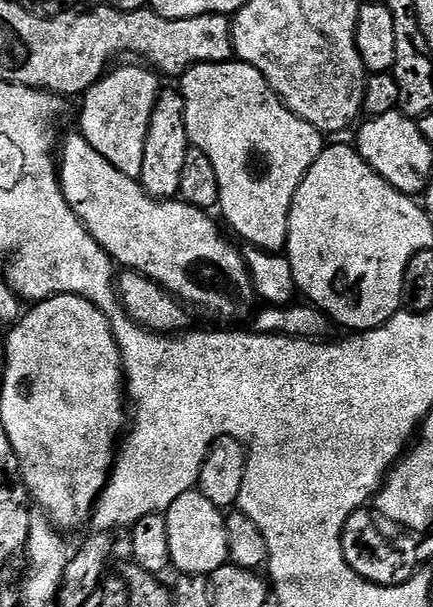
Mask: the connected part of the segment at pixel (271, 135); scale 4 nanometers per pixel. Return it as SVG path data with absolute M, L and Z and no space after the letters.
M197 64L180 77L180 84L186 103L186 129L190 143L208 154L220 182L218 208L222 212L221 219L226 219L230 223L229 231L247 240L245 243L249 247L281 253L286 246L290 207L300 182L322 153L323 133L297 116L268 86L260 70L247 64Z

